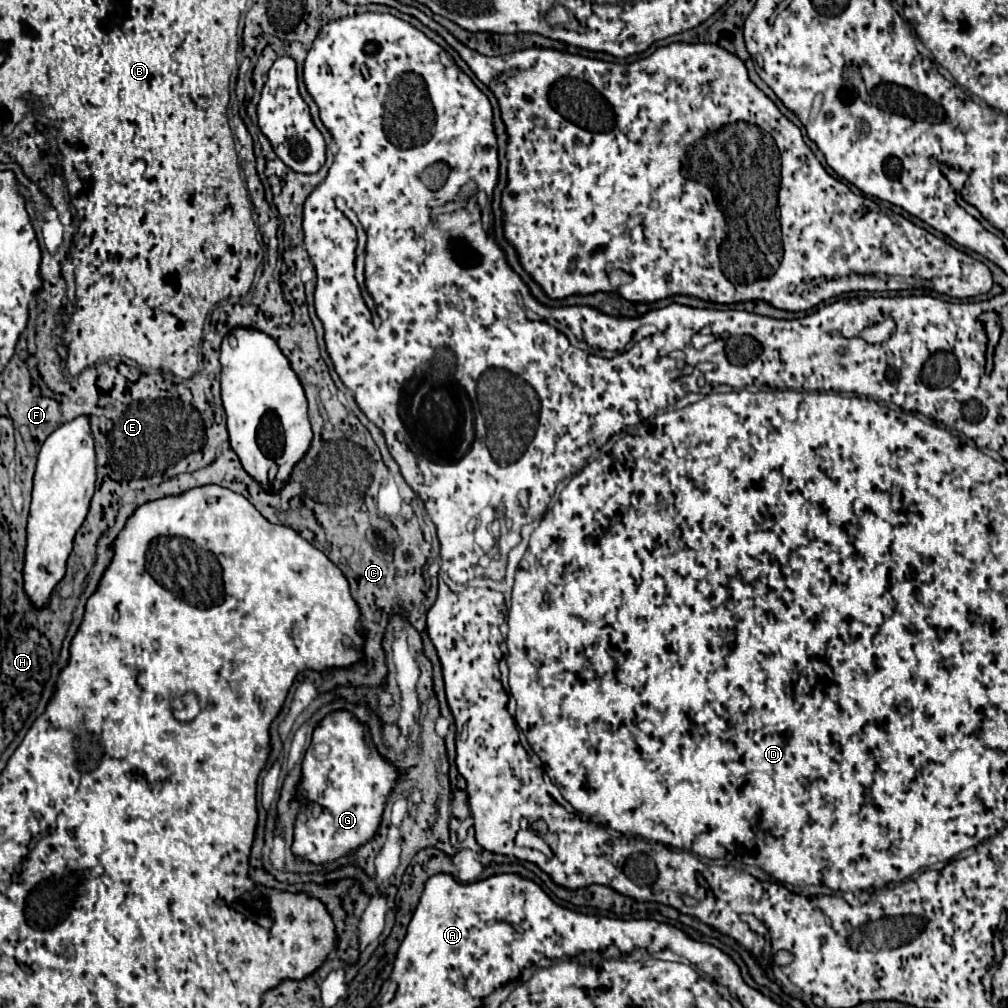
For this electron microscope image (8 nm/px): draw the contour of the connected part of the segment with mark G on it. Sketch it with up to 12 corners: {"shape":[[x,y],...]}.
{"shape":[[348,710],[304,754],[290,850],[334,862],[374,838],[398,768]]}

